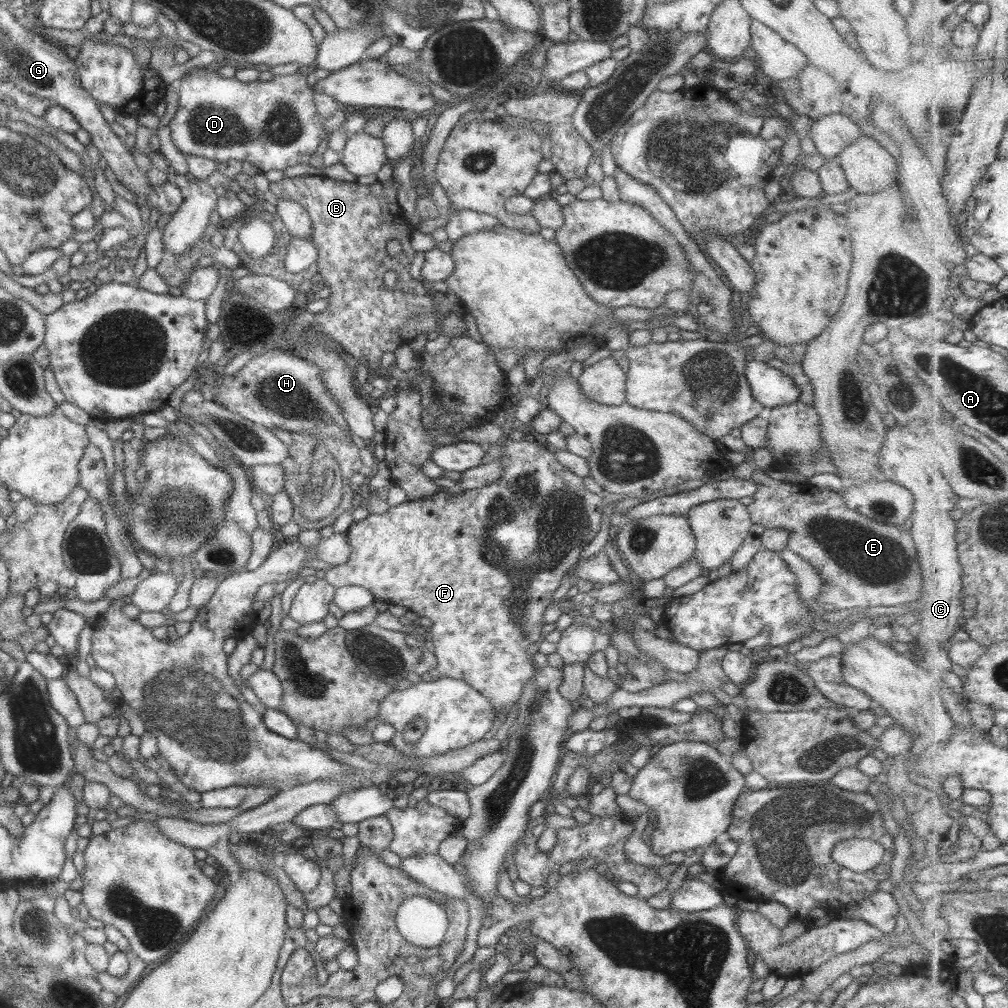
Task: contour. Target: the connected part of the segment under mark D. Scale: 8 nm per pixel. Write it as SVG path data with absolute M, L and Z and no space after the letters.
M207 67L191 68L188 72L181 75L179 78L179 99L178 107L174 113L173 118L168 122L169 138L184 156L199 156L206 158L213 162L219 163L225 160L236 160L237 162L249 162L258 168L262 174L268 170L283 170L288 166L295 166L295 164L308 164L311 155L315 153L315 148L319 146L319 142L325 138L325 131L323 129L320 116L316 114L314 102L312 99L313 90L307 86L305 76L295 71L288 75L273 75L268 81L253 81L253 82L239 82L235 78L223 78L219 73L208 70Z

